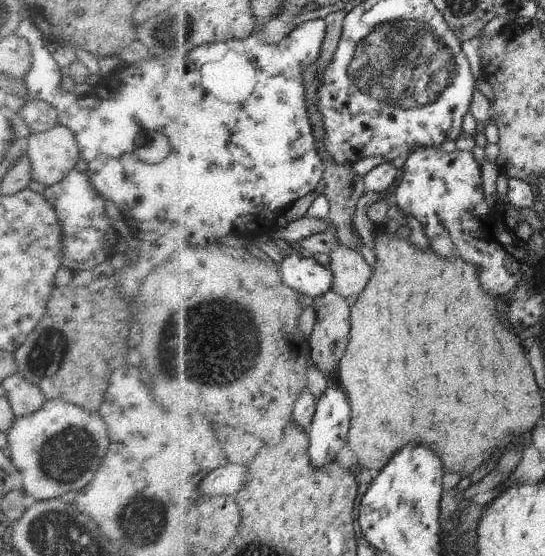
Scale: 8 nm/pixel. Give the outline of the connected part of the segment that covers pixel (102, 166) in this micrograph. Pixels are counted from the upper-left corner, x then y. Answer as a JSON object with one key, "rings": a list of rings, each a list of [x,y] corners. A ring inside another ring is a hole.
{"rings":[[[28,17],[21,21],[17,29],[17,35],[24,38],[32,48],[34,61],[32,62],[30,71],[25,75],[24,80],[28,90],[27,98],[30,100],[42,100],[51,103],[56,107],[58,112],[58,121],[62,126],[68,126],[70,131],[75,135],[77,146],[82,159],[88,163],[86,173],[94,185],[95,190],[105,197],[106,200],[112,200],[121,211],[123,221],[130,227],[132,236],[136,236],[140,243],[139,257],[136,262],[130,262],[124,269],[114,273],[114,279],[117,281],[118,289],[121,296],[129,301],[133,297],[136,301],[138,289],[140,289],[143,279],[156,267],[159,263],[167,260],[172,252],[184,249],[184,241],[194,247],[194,245],[208,245],[208,243],[216,243],[222,241],[226,235],[243,234],[248,239],[250,237],[265,238],[271,235],[280,223],[280,219],[284,217],[286,212],[302,197],[310,195],[317,191],[321,181],[324,179],[327,164],[320,153],[318,153],[318,141],[315,134],[313,121],[310,119],[310,109],[308,101],[306,101],[306,85],[304,85],[304,67],[310,67],[312,64],[317,65],[322,57],[323,45],[328,33],[328,23],[324,19],[317,18],[308,20],[301,26],[296,27],[288,34],[279,44],[269,45],[258,38],[254,33],[252,37],[245,40],[230,40],[228,42],[216,42],[198,46],[192,53],[188,55],[172,55],[171,57],[157,57],[150,55],[144,59],[138,59],[136,62],[127,64],[126,67],[118,69],[111,76],[101,77],[94,86],[92,93],[77,96],[72,92],[64,93],[61,87],[61,74],[59,65],[51,57],[44,45],[42,32],[38,29],[34,17]],[[156,157],[164,157],[162,161],[158,161]],[[162,239],[170,239],[178,241],[174,247],[166,245],[164,249],[160,247]]]}

